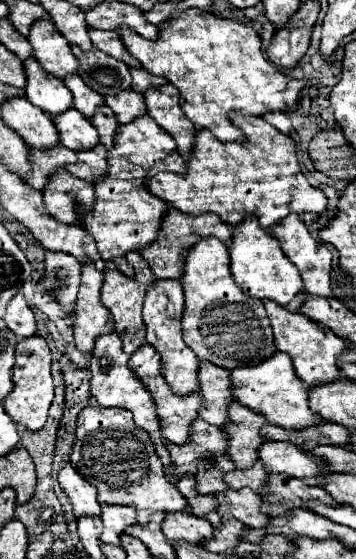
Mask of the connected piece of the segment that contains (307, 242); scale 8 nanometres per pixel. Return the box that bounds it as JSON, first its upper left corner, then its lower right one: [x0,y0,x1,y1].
[272,215,332,297]

